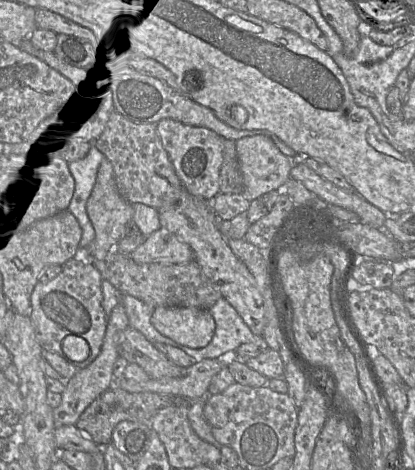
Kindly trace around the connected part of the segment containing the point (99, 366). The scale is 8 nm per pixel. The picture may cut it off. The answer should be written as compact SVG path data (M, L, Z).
M119 302L107 317L107 325L100 353L89 365L78 369L75 375L67 381L61 394L61 403L53 409L55 428L64 425L75 425L82 412L100 394L114 386L113 366L119 356L117 352L117 340L120 333L127 327L129 327L128 317L123 304Z

